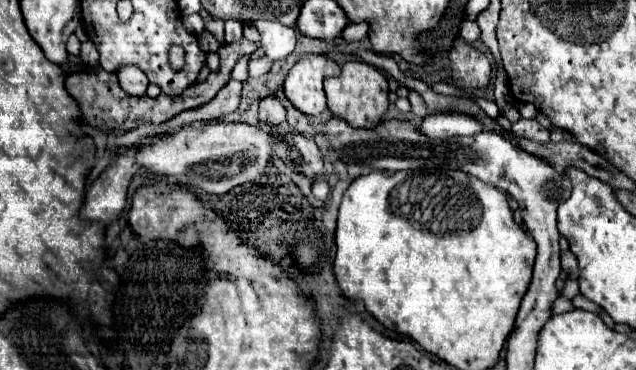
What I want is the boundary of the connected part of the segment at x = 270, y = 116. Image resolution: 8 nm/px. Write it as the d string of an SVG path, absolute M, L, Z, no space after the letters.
M264 98L264 100L260 102L258 118L260 118L262 124L278 126L280 122L286 120L286 110L284 110L284 106L282 106L276 98Z

